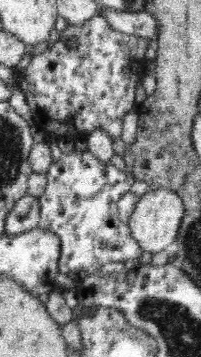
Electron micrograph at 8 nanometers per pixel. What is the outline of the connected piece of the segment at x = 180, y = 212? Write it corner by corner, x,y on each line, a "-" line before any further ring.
169,188
149,189
139,198
133,215
129,217
128,225
131,235
139,242
143,251
147,251
152,255
159,253
169,247
171,243
175,243
184,213
183,200
175,190

